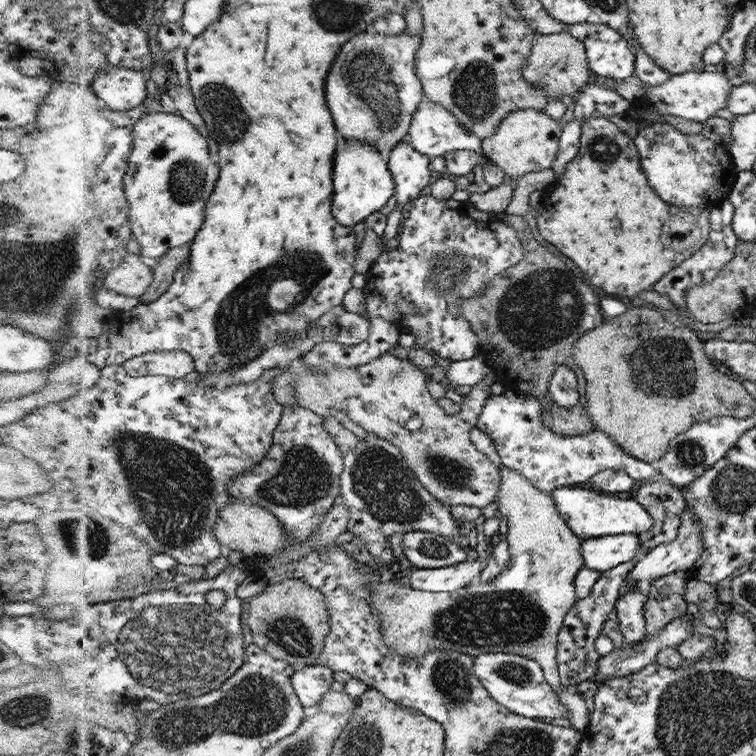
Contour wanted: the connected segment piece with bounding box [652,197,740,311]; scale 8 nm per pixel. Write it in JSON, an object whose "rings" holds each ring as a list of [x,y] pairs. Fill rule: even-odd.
{"rings":[[[727,197],[722,202],[712,205],[709,211],[710,238],[706,240],[706,243],[694,255],[682,262],[681,266],[673,269],[670,274],[666,274],[657,285],[652,287],[660,296],[668,296],[676,309],[679,308],[680,311],[687,311],[687,304],[684,302],[685,290],[695,285],[710,283],[728,265],[728,262],[732,260],[734,248],[740,242],[732,228],[733,206]]]}

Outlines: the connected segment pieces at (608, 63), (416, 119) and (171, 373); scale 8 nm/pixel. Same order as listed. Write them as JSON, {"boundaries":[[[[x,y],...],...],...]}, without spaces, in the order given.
{"boundaries":[[[[565,24],[567,33],[580,39],[589,55],[590,70],[607,79],[624,80],[634,72],[634,54],[628,42],[608,25]]],[[[426,98],[422,100],[416,114],[412,117],[409,134],[408,142],[414,147],[414,150],[421,151],[422,154],[430,155],[432,158],[443,157],[445,154],[457,150],[475,150],[483,155],[480,138],[462,126],[452,111],[446,110],[446,107]]],[[[185,350],[142,354],[125,362],[125,369],[132,377],[168,376],[174,379],[188,378],[196,372],[196,361]]]]}

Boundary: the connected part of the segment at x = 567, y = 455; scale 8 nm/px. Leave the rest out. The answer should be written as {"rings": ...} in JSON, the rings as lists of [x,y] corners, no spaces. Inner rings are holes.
{"rings":[[[562,364],[557,366],[557,369],[553,372],[552,379],[550,380],[550,388],[548,388],[548,395],[545,396],[545,399],[523,393],[513,393],[512,391],[506,391],[500,395],[492,395],[486,400],[481,410],[477,427],[492,438],[504,466],[525,475],[526,478],[530,479],[530,482],[533,482],[541,491],[545,491],[546,493],[550,493],[561,486],[589,485],[591,478],[595,474],[601,473],[606,469],[624,471],[634,480],[644,480],[645,482],[649,480],[650,483],[662,480],[660,471],[653,464],[637,459],[634,455],[622,450],[622,447],[618,446],[617,442],[606,435],[604,431],[594,429],[589,433],[567,437],[554,433],[548,427],[544,427],[541,418],[542,412],[547,410],[544,407],[545,402],[553,402],[556,406],[566,408],[574,407],[578,403],[577,395],[575,394],[575,390],[577,389],[578,380],[576,374],[574,374],[574,371],[569,366]]]}

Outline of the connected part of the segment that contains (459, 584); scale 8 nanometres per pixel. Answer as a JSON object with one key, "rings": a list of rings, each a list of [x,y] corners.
{"rings":[[[480,561],[461,562],[458,565],[440,568],[413,568],[410,586],[426,592],[454,592],[468,586],[481,574],[484,563]]]}

